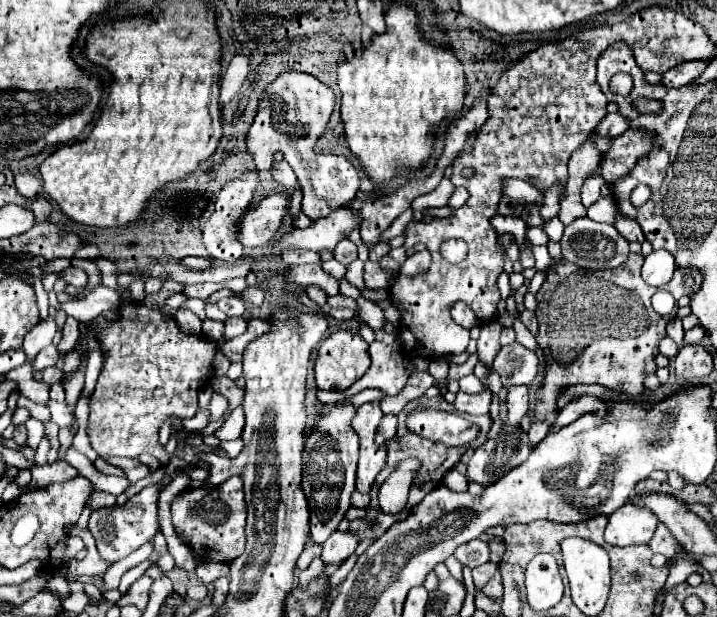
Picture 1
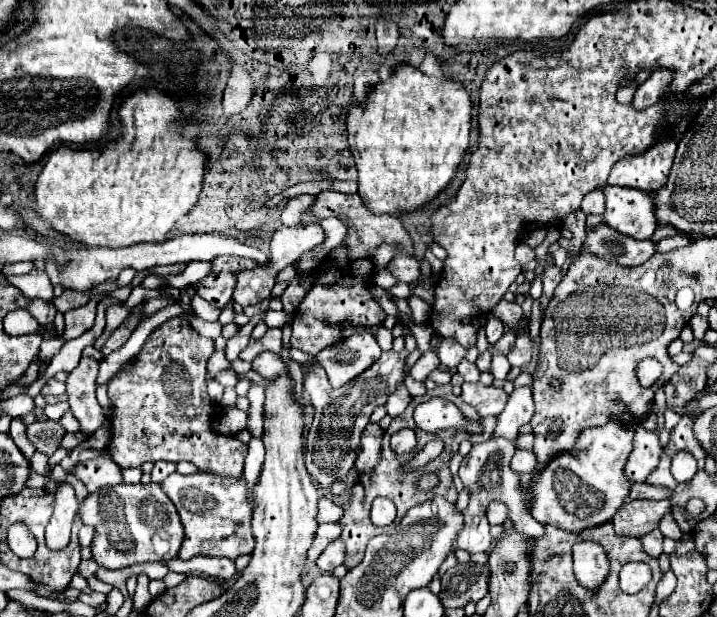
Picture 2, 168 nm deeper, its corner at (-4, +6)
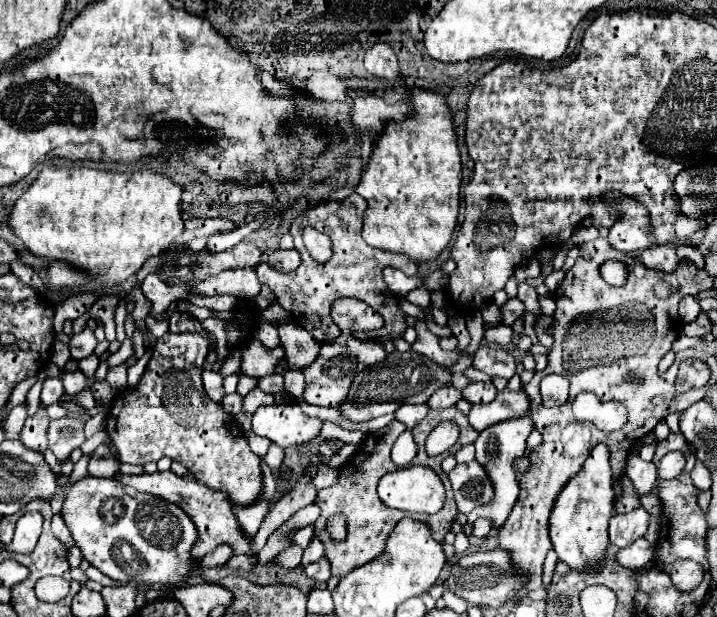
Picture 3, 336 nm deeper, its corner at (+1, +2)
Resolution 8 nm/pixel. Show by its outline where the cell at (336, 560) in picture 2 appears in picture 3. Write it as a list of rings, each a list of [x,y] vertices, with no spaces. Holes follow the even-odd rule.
[[[320,559],[316,563],[310,563],[306,567],[306,575],[314,581],[328,581],[330,579],[330,565],[328,565],[328,559]]]

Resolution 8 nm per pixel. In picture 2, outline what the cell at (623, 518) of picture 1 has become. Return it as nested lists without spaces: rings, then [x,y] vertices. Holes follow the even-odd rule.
[[[667,499],[663,501],[629,501],[621,505],[621,509],[613,517],[613,527],[617,535],[625,537],[643,537],[653,531],[659,519],[671,513],[671,505]]]

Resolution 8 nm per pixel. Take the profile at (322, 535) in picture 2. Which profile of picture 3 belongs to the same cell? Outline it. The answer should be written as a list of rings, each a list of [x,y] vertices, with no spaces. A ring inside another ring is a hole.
[[[314,537],[314,541],[308,545],[308,549],[302,555],[302,567],[310,565],[310,563],[322,559],[322,557],[324,557],[324,545],[322,545],[322,541],[318,537]]]

